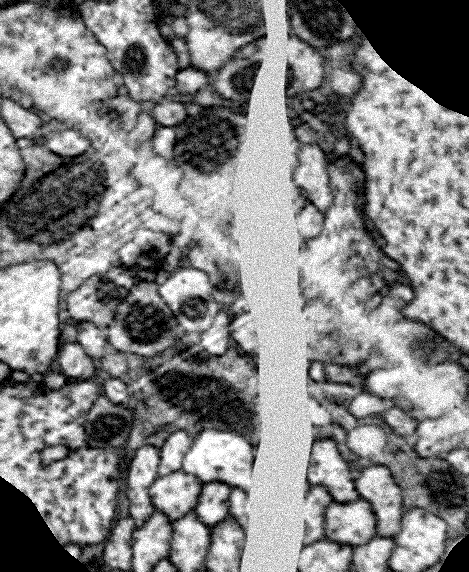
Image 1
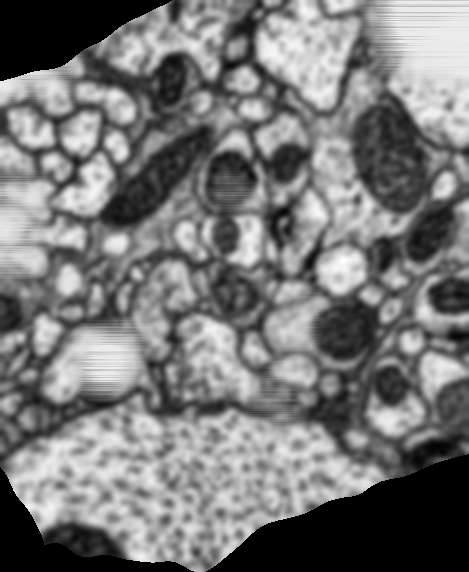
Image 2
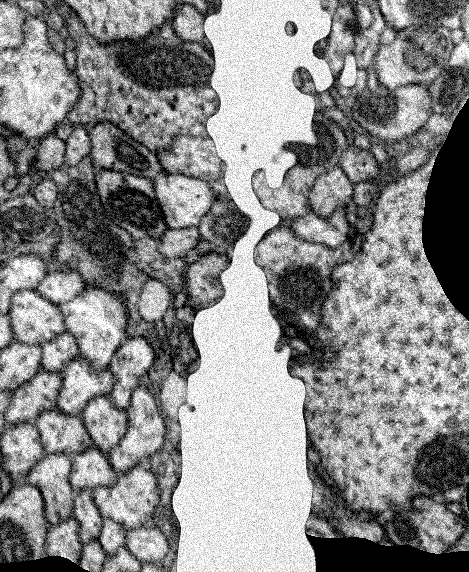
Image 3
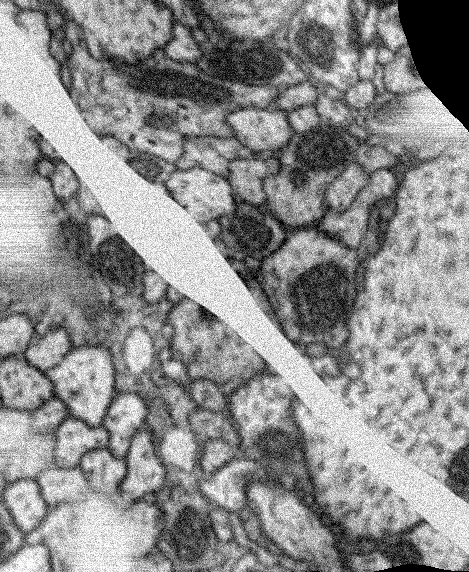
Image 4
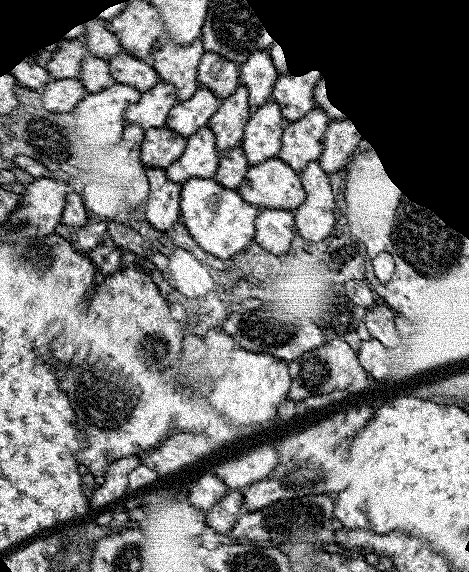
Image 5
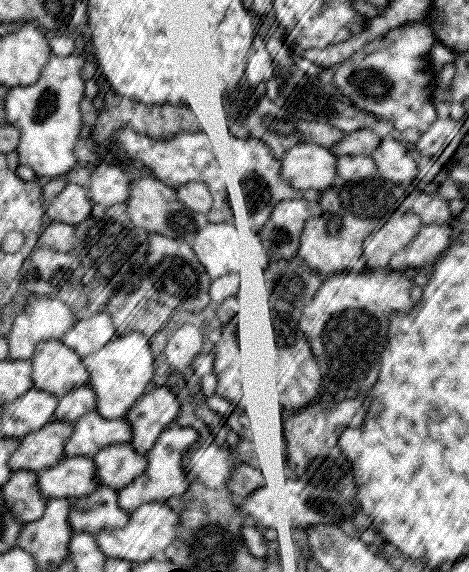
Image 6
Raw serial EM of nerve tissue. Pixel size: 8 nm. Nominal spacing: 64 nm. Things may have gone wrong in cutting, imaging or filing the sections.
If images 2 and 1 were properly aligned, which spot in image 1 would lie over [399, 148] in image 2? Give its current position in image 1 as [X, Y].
[49, 196]

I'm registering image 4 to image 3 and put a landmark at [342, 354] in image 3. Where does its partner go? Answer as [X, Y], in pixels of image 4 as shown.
[366, 372]

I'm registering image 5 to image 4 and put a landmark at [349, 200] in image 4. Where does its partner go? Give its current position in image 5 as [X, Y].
[131, 477]

